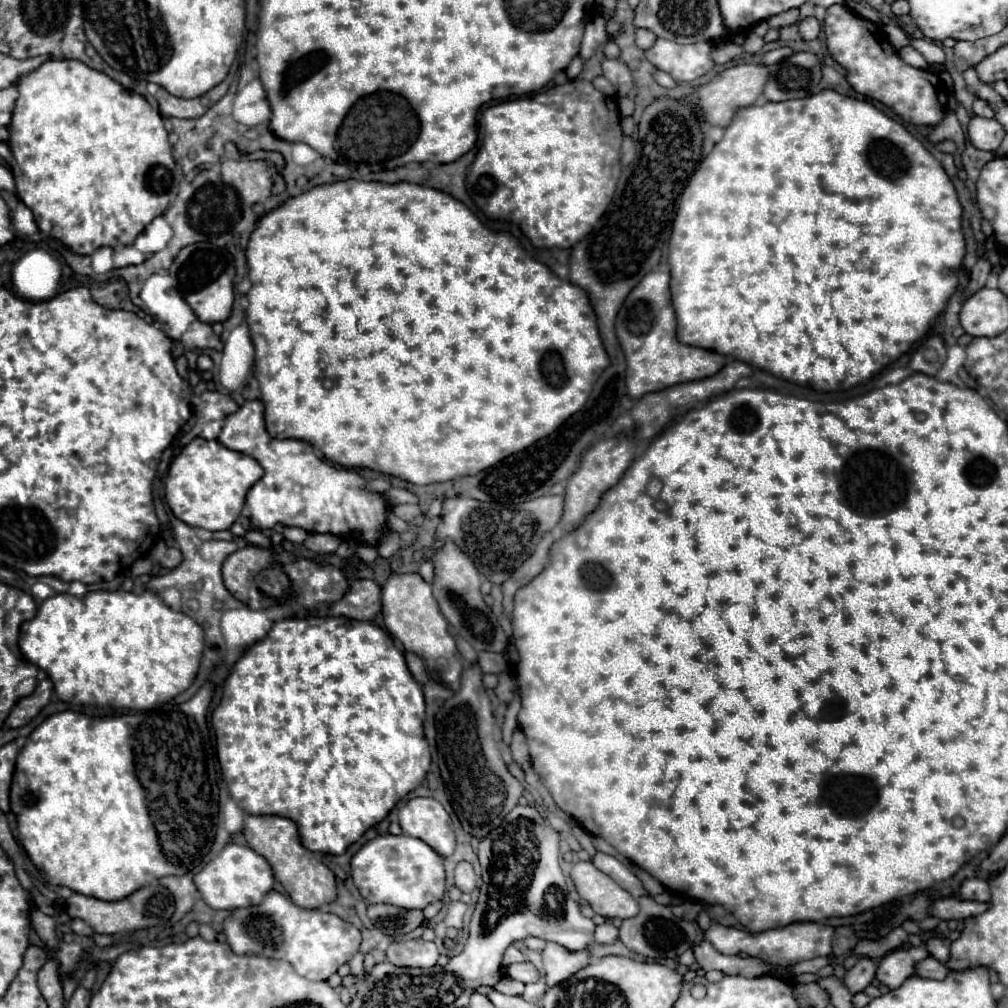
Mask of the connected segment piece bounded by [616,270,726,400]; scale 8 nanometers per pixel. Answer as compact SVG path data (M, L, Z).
M650 272L624 300L616 318L616 336L626 350L626 390L632 400L640 400L650 392L664 390L668 386L714 376L724 368L726 358L718 352L710 352L696 346L680 344L676 338L676 318L670 302L670 274Z

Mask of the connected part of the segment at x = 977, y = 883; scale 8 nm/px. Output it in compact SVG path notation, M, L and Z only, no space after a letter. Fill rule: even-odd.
M968 878L962 882L962 888L958 892L958 898L962 900L976 900L976 902L988 902L990 900L990 888L988 882L982 878Z

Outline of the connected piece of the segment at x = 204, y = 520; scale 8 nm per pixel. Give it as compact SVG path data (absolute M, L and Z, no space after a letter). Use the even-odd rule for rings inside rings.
M194 438L174 458L166 478L166 502L174 516L188 526L228 530L240 516L246 492L262 478L262 466L240 452L228 450L218 440Z

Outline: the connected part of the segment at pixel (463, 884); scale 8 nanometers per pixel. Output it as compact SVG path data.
M460 862L460 864L456 866L456 872L454 872L454 884L456 884L462 892L468 892L468 894L476 888L476 874L474 874L472 864Z

